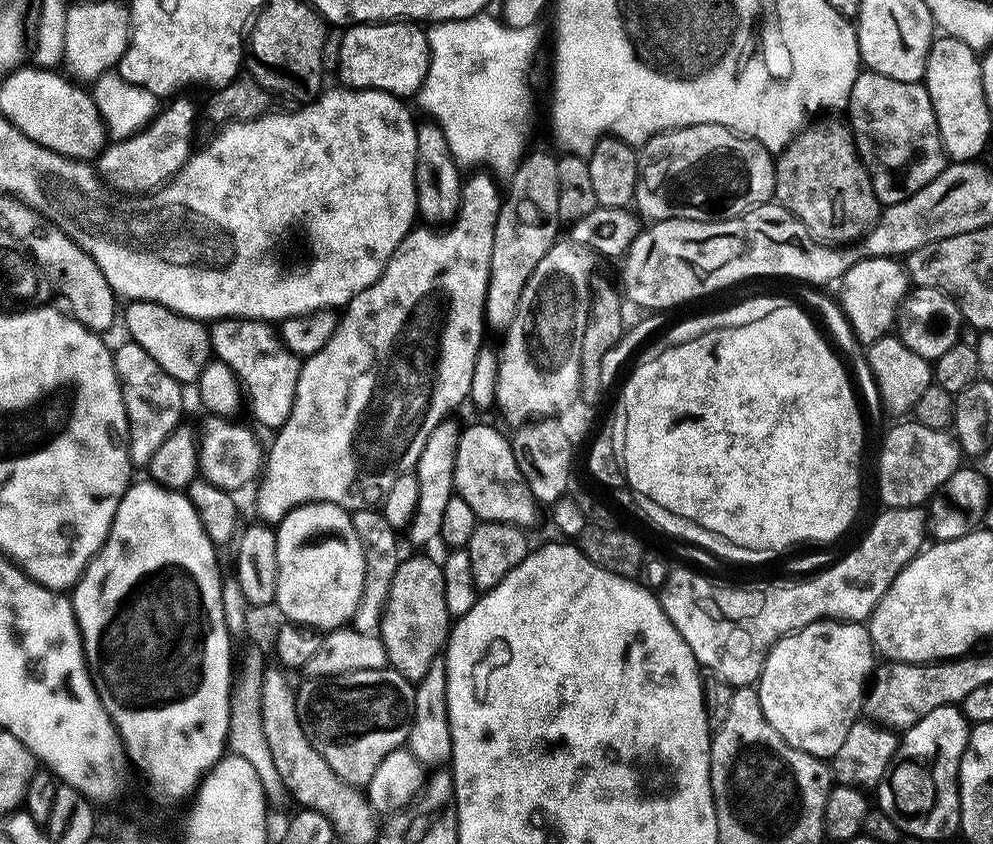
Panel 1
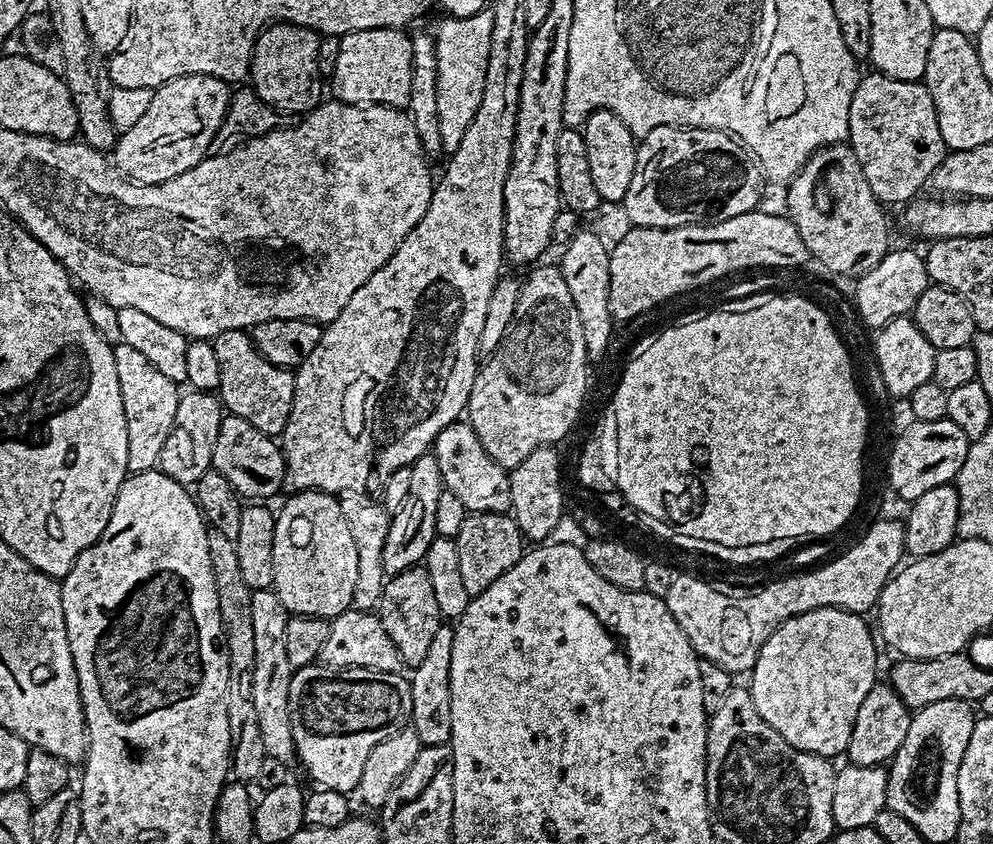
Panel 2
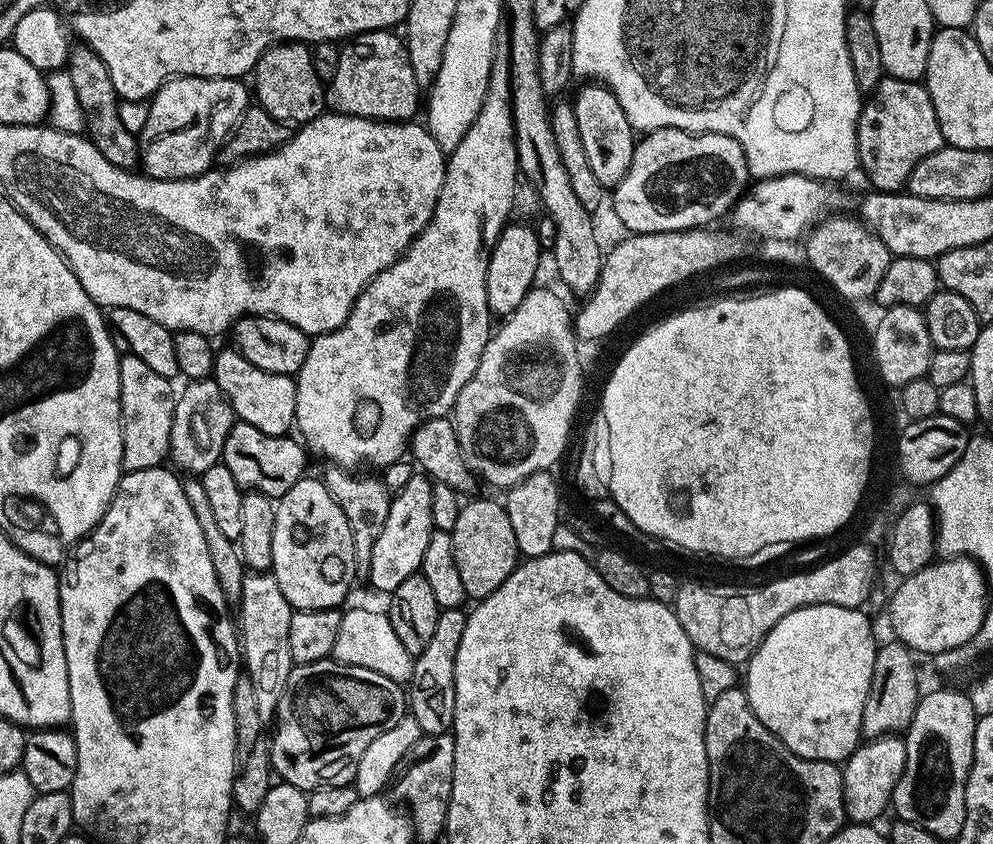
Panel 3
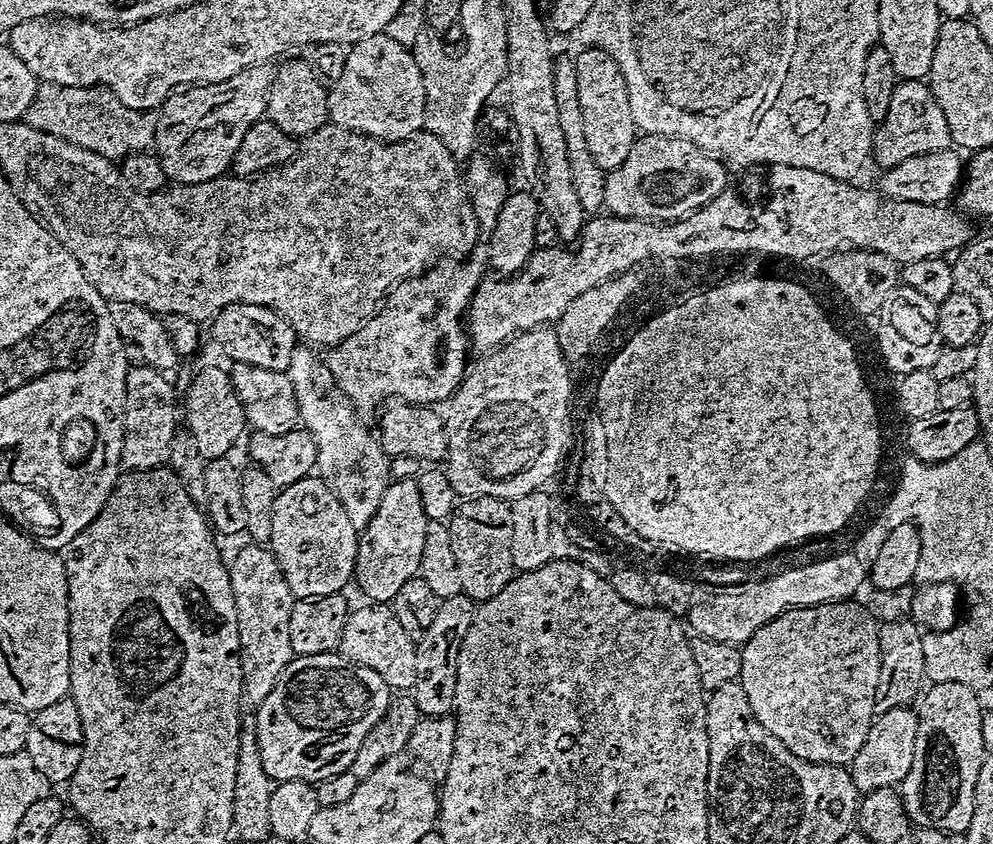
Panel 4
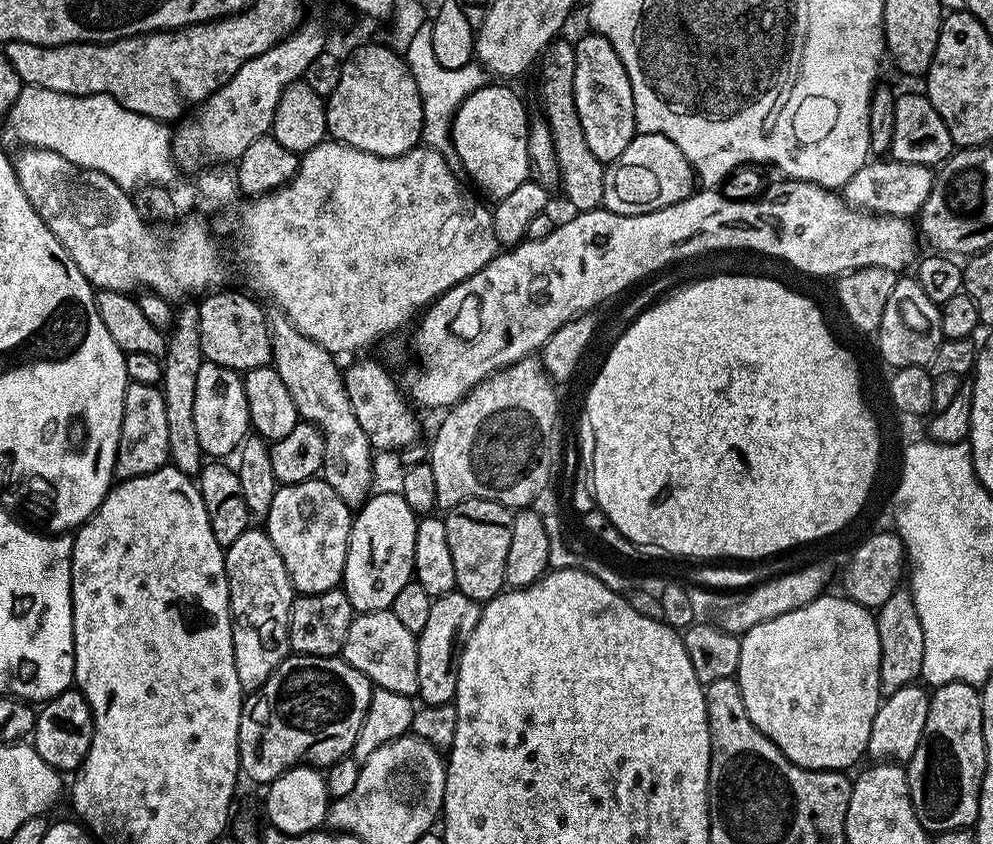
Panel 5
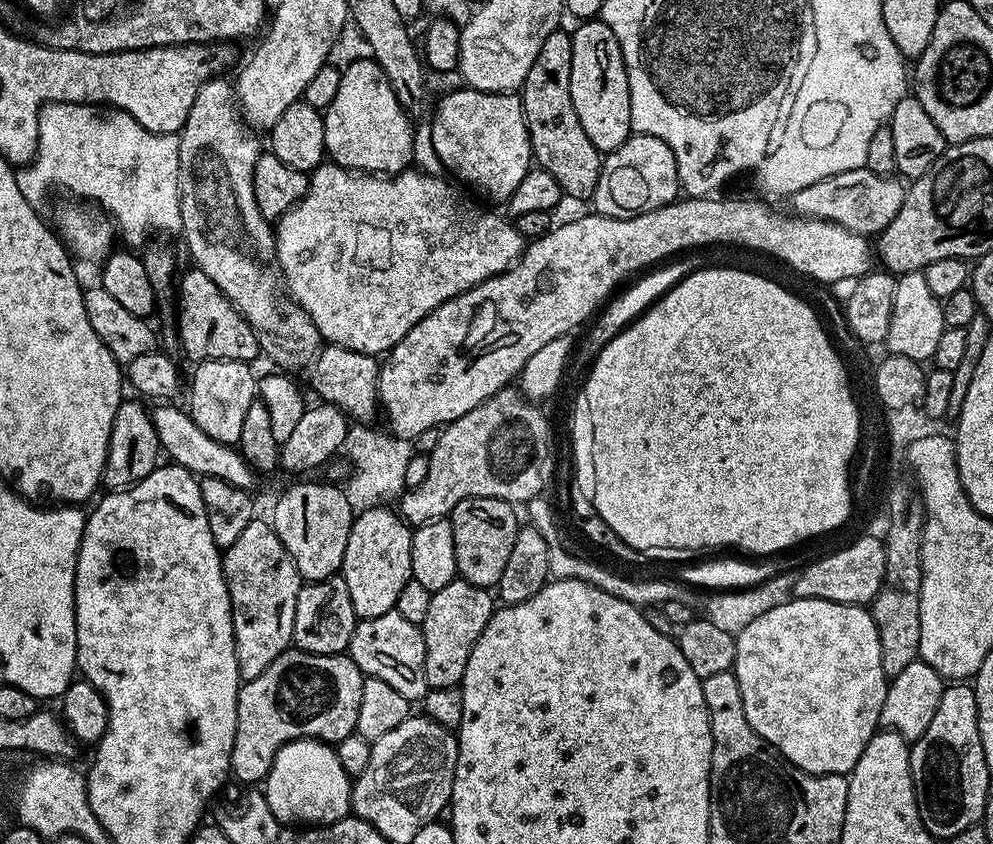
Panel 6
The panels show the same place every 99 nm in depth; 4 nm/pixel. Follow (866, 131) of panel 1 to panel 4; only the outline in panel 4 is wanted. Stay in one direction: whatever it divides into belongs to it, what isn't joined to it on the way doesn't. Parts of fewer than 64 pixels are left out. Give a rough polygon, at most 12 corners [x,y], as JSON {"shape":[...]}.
{"shape":[[900,80],[875,125],[881,169],[952,147],[924,80]]}

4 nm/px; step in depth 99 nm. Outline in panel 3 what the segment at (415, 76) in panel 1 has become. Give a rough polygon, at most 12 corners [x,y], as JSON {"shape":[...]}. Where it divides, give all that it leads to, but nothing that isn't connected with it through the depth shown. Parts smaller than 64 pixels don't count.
{"shape":[[363,32],[341,47],[326,104],[408,122],[422,104],[403,39]]}

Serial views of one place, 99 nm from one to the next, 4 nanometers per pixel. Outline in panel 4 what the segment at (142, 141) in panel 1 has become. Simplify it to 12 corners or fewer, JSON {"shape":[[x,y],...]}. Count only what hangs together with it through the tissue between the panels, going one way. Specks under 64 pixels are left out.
{"shape":[[253,64],[160,105],[154,155],[173,185],[231,169],[265,119]]}

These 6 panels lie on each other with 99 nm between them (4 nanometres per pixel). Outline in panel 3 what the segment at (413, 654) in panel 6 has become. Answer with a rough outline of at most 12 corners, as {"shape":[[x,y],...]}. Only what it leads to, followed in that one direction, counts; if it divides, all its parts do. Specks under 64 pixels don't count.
{"shape":[[343,613],[331,659],[401,686],[414,658],[390,618]]}

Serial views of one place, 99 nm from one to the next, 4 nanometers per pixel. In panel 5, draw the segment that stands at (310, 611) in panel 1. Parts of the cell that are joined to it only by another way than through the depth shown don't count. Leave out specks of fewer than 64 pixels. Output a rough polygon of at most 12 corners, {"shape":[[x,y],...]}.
{"shape":[[322,478],[266,517],[297,593],[343,581],[353,515]]}

